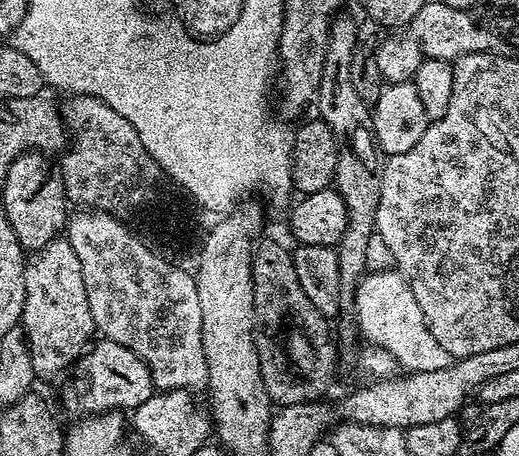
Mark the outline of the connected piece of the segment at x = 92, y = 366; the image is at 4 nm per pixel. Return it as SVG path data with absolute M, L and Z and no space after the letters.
M105 339L95 340L87 348L86 352L74 362L69 377L70 382L62 389L62 401L66 404L67 411L75 413L73 416L78 419L95 417L97 413L136 410L140 407L140 403L148 403L148 399L152 399L156 392L154 380L144 363L144 359L140 359L140 355L128 351L128 347Z

